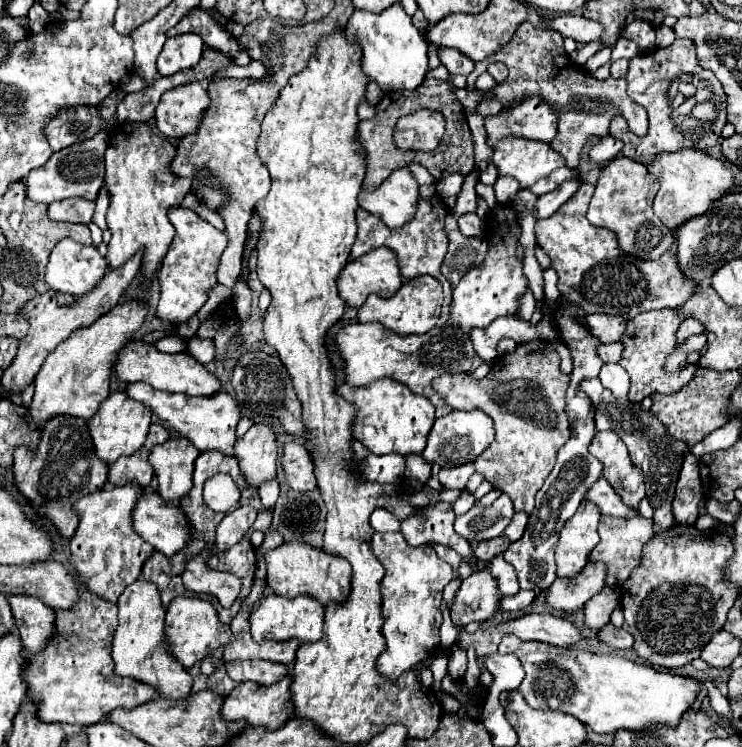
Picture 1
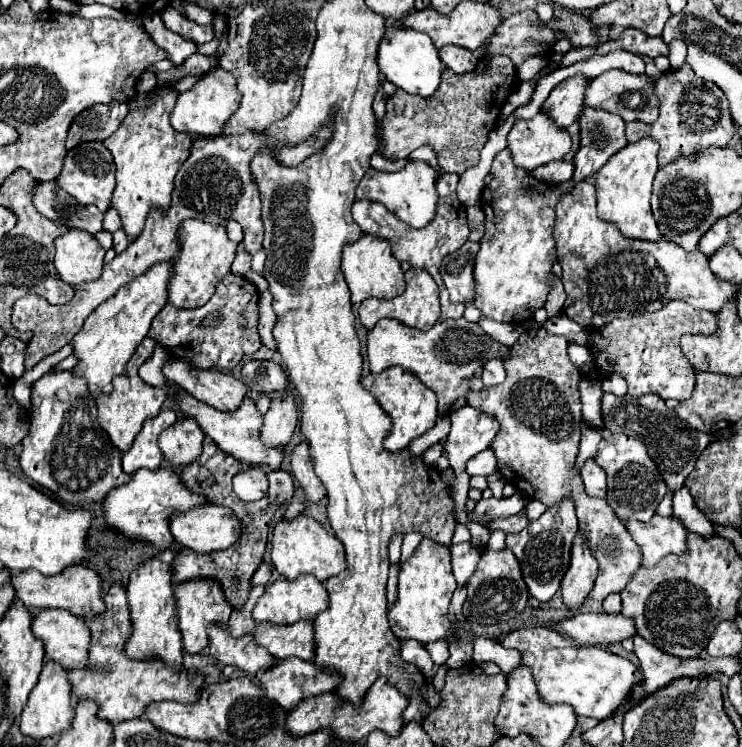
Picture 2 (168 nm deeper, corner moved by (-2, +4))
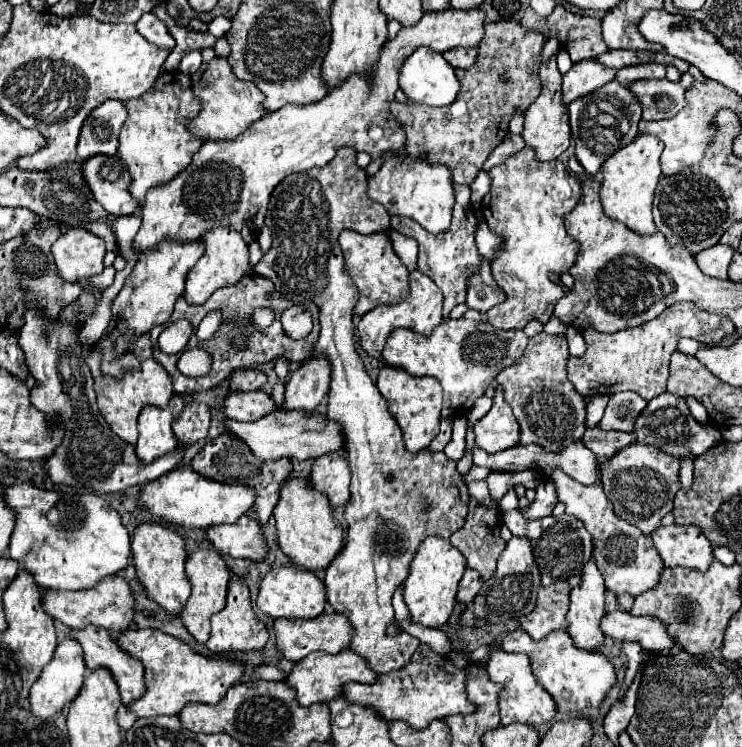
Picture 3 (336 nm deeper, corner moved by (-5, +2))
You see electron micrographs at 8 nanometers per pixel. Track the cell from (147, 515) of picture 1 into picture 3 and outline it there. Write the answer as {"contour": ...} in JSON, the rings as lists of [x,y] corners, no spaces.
{"contour":[[[244,515],[230,525],[210,527],[208,539],[222,555],[244,557],[250,561],[264,561],[268,557],[266,537],[254,515]]]}

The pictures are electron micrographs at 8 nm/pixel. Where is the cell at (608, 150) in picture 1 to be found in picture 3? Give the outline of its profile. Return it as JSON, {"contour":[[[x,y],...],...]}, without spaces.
{"contour":[[[616,79],[602,85],[598,91],[592,91],[590,95],[576,99],[574,105],[568,105],[568,109],[572,139],[576,141],[576,157],[590,175],[596,175],[596,171],[610,155],[626,147],[638,135],[638,123],[642,113],[638,107],[638,99],[634,99],[634,93]]]}

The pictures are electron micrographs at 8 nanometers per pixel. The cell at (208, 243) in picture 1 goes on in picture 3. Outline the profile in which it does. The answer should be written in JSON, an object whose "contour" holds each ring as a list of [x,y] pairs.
{"contour":[[[218,227],[218,229],[204,233],[202,239],[206,245],[204,257],[200,257],[200,261],[190,269],[188,279],[186,279],[186,291],[184,291],[186,301],[192,305],[202,305],[216,289],[238,283],[238,279],[242,279],[242,275],[252,271],[250,261],[248,261],[248,245],[244,243],[244,239],[238,231],[228,229],[228,227]]]}

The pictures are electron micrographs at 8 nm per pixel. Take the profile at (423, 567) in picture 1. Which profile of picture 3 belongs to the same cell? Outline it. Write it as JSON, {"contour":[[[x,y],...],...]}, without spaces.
{"contour":[[[432,535],[422,541],[414,561],[410,563],[410,575],[404,581],[404,601],[410,609],[414,623],[420,623],[424,627],[440,627],[450,619],[464,569],[464,555],[448,539]]]}

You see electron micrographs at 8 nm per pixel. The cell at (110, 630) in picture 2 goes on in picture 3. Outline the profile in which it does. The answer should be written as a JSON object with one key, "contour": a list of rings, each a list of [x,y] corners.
{"contour":[[[128,629],[118,639],[120,647],[136,659],[142,659],[146,667],[146,685],[148,691],[142,699],[134,701],[132,709],[138,717],[156,717],[156,715],[178,715],[186,703],[218,703],[224,699],[226,691],[240,681],[244,675],[246,663],[234,659],[210,659],[196,653],[192,647],[180,639],[166,635],[158,629]]]}

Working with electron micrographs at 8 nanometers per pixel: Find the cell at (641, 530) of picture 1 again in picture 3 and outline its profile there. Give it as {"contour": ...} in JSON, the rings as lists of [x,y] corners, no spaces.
{"contour":[[[668,525],[660,527],[652,535],[654,547],[664,559],[666,567],[690,567],[706,571],[714,561],[714,549],[710,541],[694,525]]]}

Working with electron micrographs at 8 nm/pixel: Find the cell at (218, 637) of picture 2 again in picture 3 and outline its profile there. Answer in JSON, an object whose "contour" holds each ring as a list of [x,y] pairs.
{"contour":[[[234,573],[232,579],[230,579],[226,607],[222,611],[214,613],[210,623],[212,623],[212,629],[210,629],[210,639],[208,639],[206,645],[214,653],[262,649],[266,645],[266,641],[268,641],[268,627],[252,611],[252,601],[250,601],[250,591],[248,591],[246,579],[244,579],[244,575],[238,575],[238,573]]]}

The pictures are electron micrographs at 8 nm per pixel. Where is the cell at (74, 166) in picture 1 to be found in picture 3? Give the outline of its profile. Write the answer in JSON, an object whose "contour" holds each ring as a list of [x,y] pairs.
{"contour":[[[108,155],[90,157],[82,165],[82,173],[94,193],[94,199],[112,217],[130,215],[142,209],[142,203],[134,203],[130,195],[130,173],[122,159]]]}

